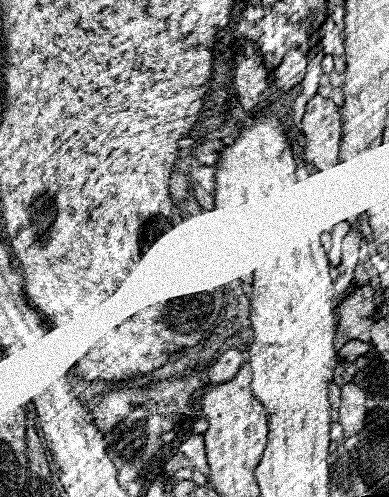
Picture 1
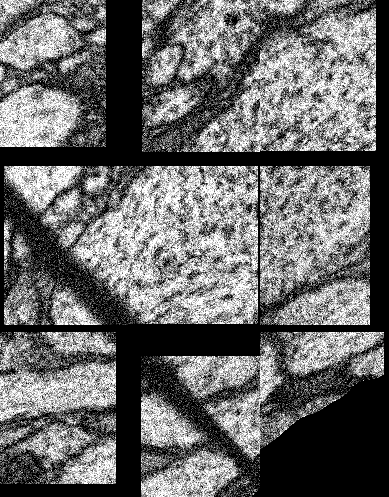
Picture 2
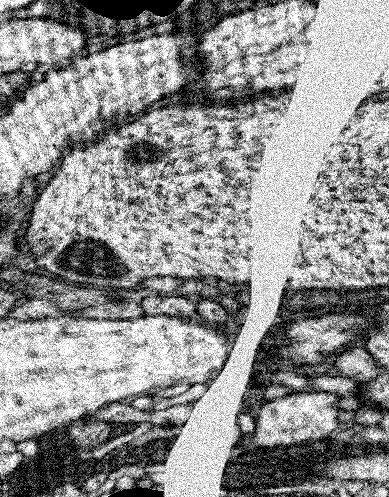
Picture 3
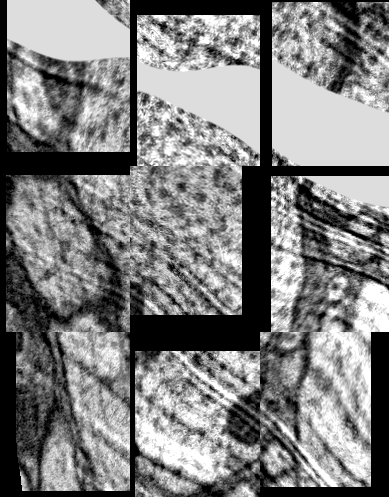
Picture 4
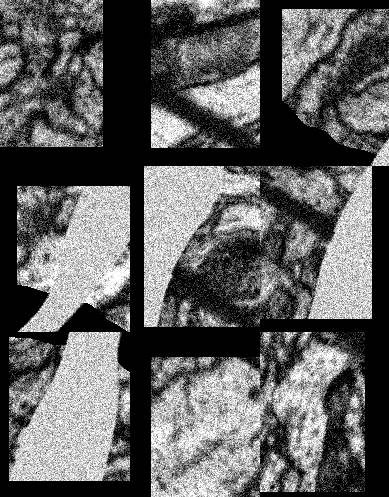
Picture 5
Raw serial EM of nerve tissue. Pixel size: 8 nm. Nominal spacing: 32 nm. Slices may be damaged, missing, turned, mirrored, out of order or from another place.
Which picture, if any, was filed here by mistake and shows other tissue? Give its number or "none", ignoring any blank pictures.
5

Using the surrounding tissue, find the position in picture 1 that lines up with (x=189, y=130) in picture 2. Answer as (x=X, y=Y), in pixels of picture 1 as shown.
(x=218, y=84)

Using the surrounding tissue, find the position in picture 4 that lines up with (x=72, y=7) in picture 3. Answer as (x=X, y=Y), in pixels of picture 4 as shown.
(x=26, y=421)

